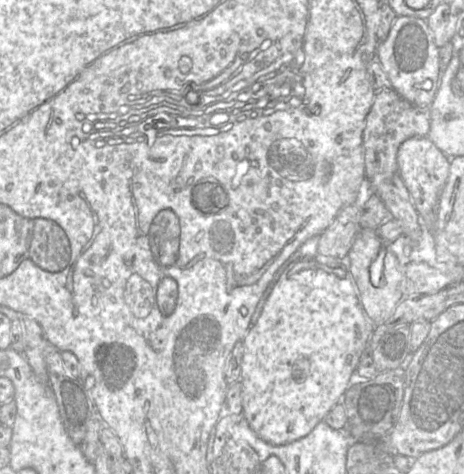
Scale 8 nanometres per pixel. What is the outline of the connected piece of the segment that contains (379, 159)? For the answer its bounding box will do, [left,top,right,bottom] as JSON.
[363,87,430,192]

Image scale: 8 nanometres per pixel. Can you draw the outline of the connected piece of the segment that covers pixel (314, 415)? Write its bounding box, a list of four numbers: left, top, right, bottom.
[242,256,375,445]

